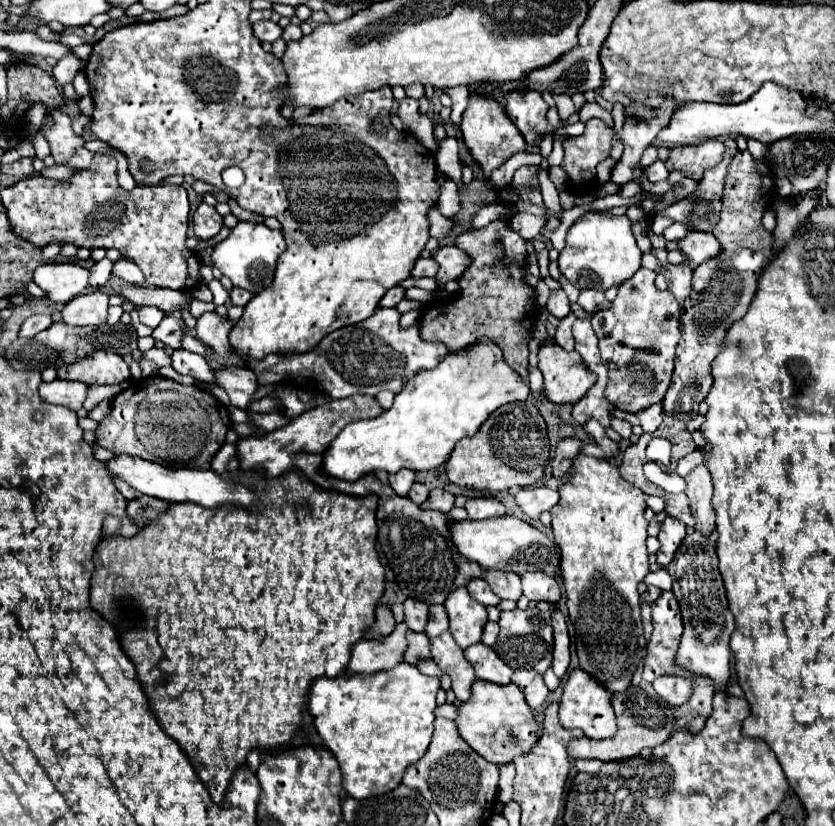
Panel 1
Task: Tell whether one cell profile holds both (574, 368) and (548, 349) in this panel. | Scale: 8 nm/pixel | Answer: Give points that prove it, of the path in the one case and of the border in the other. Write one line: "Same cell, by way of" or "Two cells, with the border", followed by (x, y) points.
Same cell, by way of (569, 375)

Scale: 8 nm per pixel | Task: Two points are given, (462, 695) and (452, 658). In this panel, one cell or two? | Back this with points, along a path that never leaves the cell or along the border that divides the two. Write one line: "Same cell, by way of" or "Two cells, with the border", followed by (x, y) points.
Same cell, by way of (455, 677)

